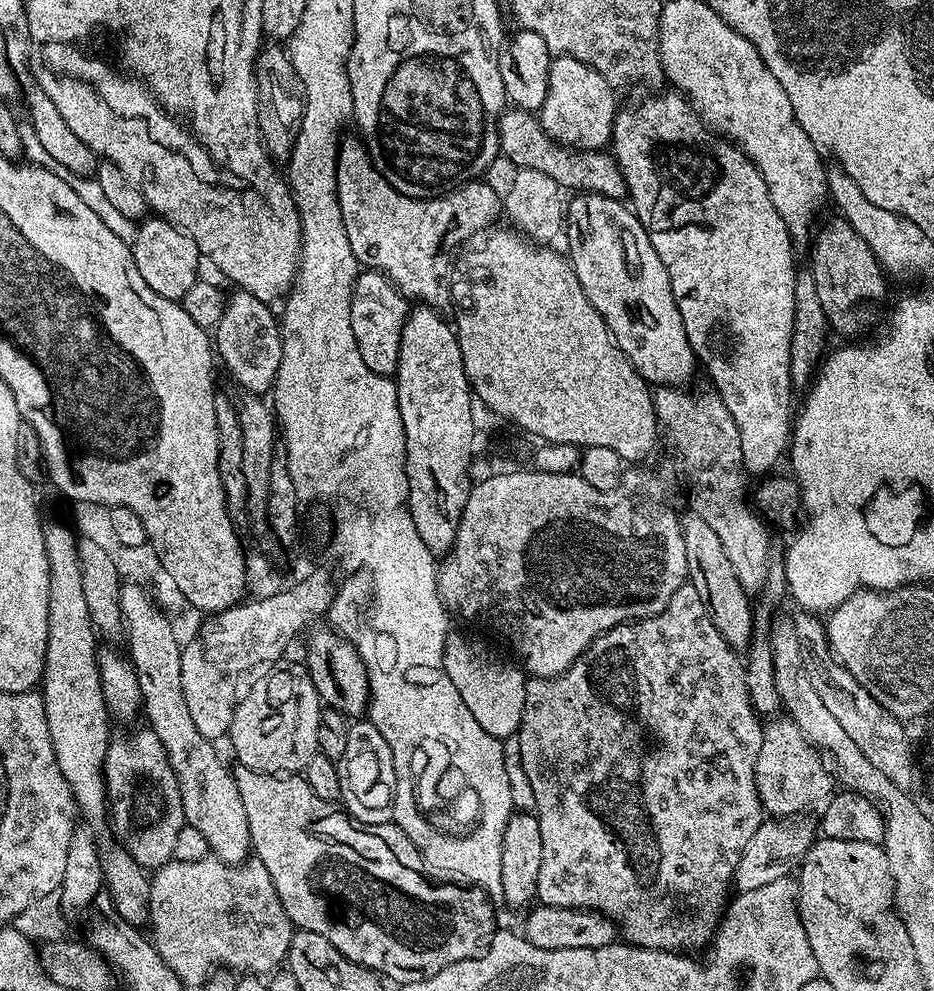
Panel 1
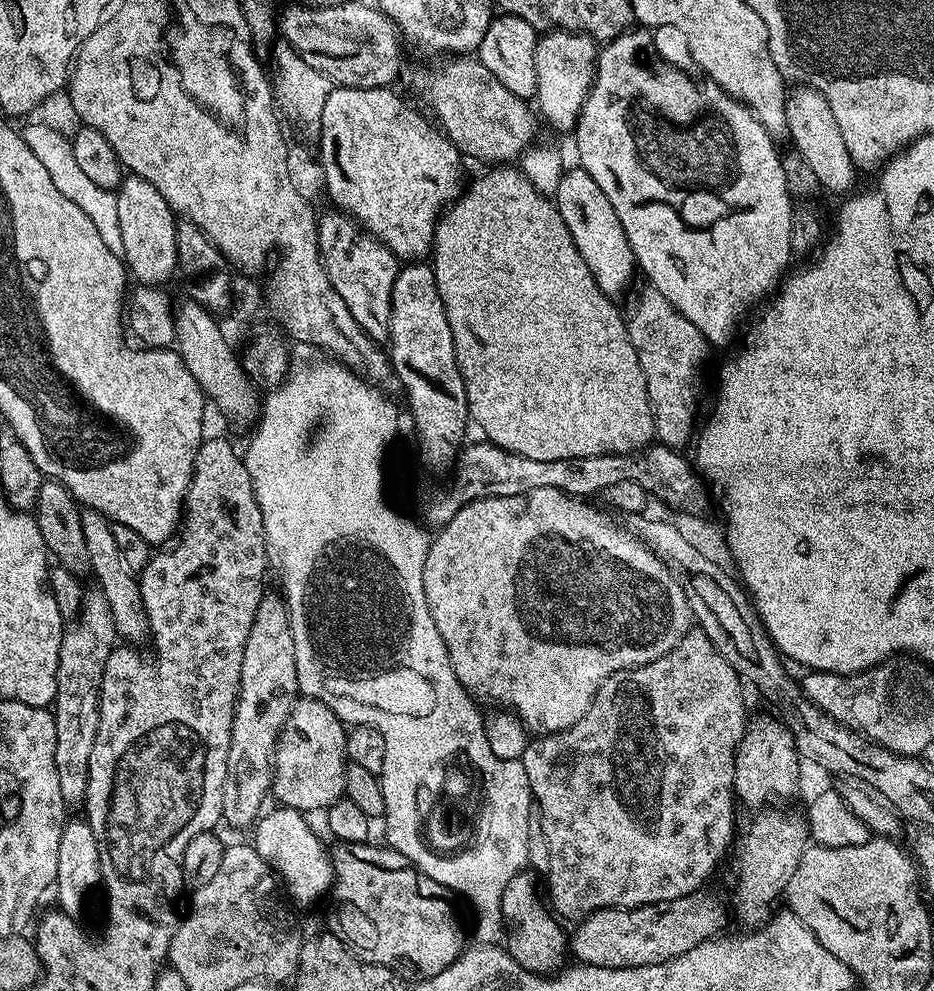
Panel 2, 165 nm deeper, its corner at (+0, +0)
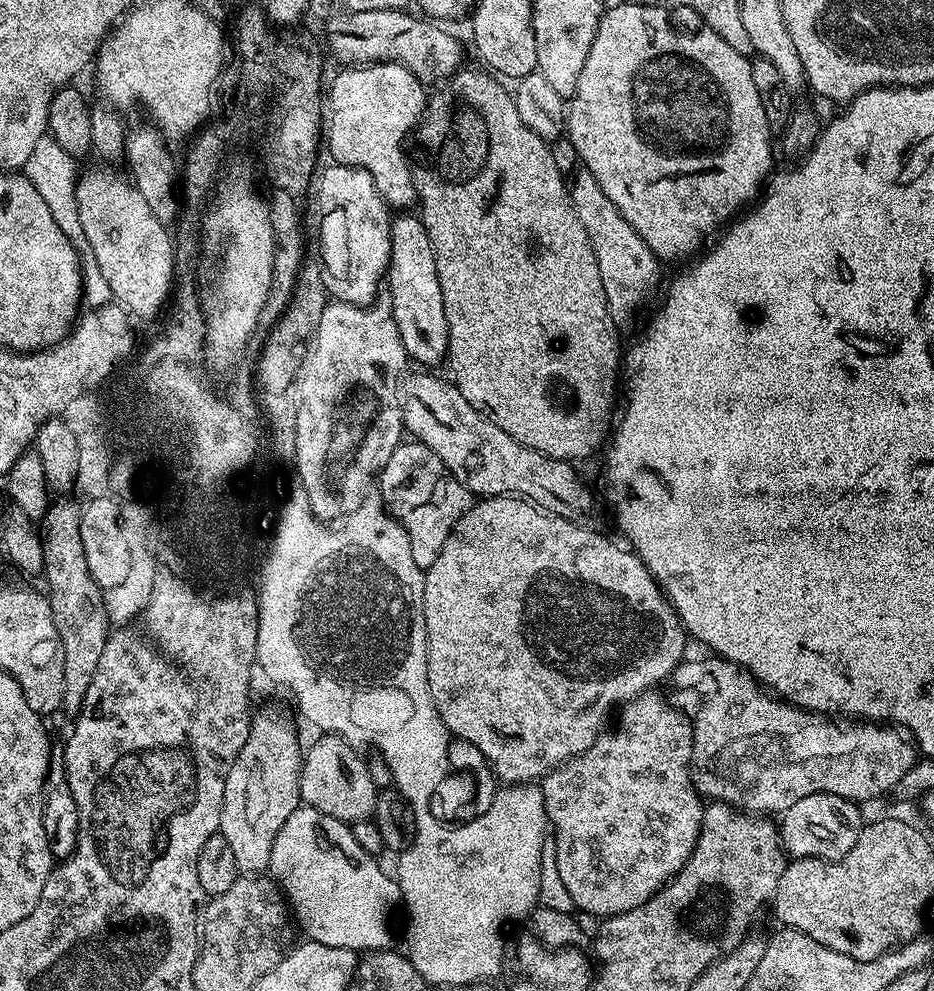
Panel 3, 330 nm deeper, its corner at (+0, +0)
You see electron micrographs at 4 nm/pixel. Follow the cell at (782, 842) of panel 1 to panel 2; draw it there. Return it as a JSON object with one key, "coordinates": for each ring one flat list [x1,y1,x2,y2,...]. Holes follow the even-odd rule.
{"coordinates":[[697,890,688,896,679,896,673,900,659,900,657,904,640,904,636,908,600,908,591,912,575,925,570,932,570,952,581,964,590,966,606,966,607,968,633,968,634,966,650,966,661,964,670,958,678,958,686,954,686,950,694,950,702,942,719,937,725,931,728,920,730,924,730,908,716,892]]}

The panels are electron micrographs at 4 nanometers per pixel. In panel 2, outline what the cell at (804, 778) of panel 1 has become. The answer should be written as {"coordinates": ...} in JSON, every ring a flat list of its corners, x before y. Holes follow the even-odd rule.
{"coordinates":[[764,812,752,820,744,841,740,844,740,873,736,876,736,893,730,896,734,920,751,930,773,915,772,903,783,897,788,883,802,862,802,854,809,847,808,821,796,812]]}

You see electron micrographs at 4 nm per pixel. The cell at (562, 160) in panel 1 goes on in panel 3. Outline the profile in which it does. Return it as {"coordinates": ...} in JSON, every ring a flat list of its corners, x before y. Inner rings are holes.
{"coordinates":[[403,9,398,11,374,10,344,12,342,14,343,15,338,18,337,16,333,17,326,26,326,30,330,32,330,42,328,44,330,52,333,58,339,61,339,65,363,66,372,63,403,64,403,66,411,70,421,82,429,82,428,80,438,77,439,74,442,74,441,76,451,75,454,71,457,71,463,63,461,60,464,46,459,43,456,38,450,36,447,29,427,19,421,17,418,17,418,19]]}

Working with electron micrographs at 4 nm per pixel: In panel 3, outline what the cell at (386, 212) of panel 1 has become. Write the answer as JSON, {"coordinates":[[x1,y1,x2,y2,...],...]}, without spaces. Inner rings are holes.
{"coordinates":[[372,63,363,66,344,66,339,69,341,71,332,80,332,89,326,92,326,152,332,155,331,159,337,164,345,164,346,166,354,166,366,170,370,174,370,178,374,182,374,186,378,190,378,194,382,194,385,204,392,210,408,210,408,208,417,203,416,187,412,184,412,168,410,160,404,157,404,139,409,139,410,133,419,125,420,118,424,114,424,106,426,103,425,85,417,79,414,73,403,64,397,63]]}

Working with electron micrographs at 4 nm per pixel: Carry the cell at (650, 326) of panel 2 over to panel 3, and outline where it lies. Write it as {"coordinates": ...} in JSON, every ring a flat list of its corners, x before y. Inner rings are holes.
{"coordinates":[[583,170,577,171,570,180,570,195,582,226,586,226,586,234,598,262,598,274,602,274,602,290,606,290,608,313,615,324,624,326,635,318,636,311,655,294,656,287,660,284,661,261,656,259,650,246,642,242,634,226,630,226,626,218,622,218,614,202,606,198,602,186,598,186,591,174]]}

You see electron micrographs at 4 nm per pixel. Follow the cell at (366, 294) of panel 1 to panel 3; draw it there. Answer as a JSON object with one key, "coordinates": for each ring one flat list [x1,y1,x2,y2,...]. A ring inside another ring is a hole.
{"coordinates":[[329,163,329,168,319,173,314,180,316,208,320,211,320,266,319,283,329,292,333,301,367,308,381,295,390,262,390,209,382,194,374,186,370,174,361,168,345,164]]}

